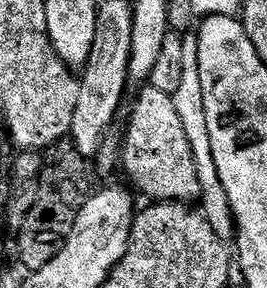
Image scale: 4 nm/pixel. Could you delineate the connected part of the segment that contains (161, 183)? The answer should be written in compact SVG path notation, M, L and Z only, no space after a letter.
M150 85L142 89L131 109L125 129L125 141L119 149L119 163L126 175L134 181L140 193L153 203L173 201L193 203L201 196L200 176L193 159L189 137L175 111L172 96L157 91Z

